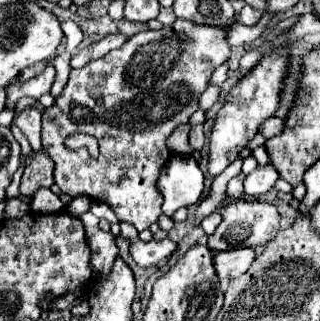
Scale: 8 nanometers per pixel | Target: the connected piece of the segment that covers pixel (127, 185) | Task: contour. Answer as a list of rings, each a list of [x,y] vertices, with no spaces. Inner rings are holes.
[[[176,19],[172,25],[166,25],[158,31],[142,31],[142,33],[136,33],[134,37],[130,37],[126,41],[126,47],[120,47],[118,51],[110,51],[110,55],[98,59],[98,61],[90,61],[88,65],[84,65],[82,69],[72,69],[70,71],[70,79],[68,79],[68,85],[64,87],[64,91],[60,93],[60,97],[56,97],[56,103],[46,109],[46,113],[42,113],[42,145],[44,145],[44,151],[52,157],[52,161],[56,163],[56,169],[54,169],[54,181],[56,185],[60,187],[62,193],[68,193],[70,197],[76,197],[76,195],[88,195],[96,201],[102,201],[102,203],[108,203],[116,217],[120,221],[126,221],[126,223],[132,223],[138,231],[144,231],[148,229],[152,223],[158,221],[158,217],[162,215],[162,193],[158,191],[156,183],[158,183],[158,177],[160,177],[160,171],[162,167],[166,165],[166,161],[170,159],[170,151],[166,147],[166,139],[172,135],[172,131],[178,127],[178,125],[186,125],[190,123],[190,117],[198,111],[198,101],[200,101],[200,95],[208,89],[208,83],[210,83],[210,77],[214,73],[216,67],[220,67],[222,63],[228,61],[230,57],[230,43],[228,43],[228,29],[230,25],[226,27],[214,27],[214,25],[198,25],[198,23],[192,23],[192,21],[186,21],[186,19]],[[74,133],[88,133],[88,135],[94,135],[98,139],[98,145],[100,145],[100,157],[94,161],[88,157],[88,151],[86,149],[68,149],[66,147],[66,139]]]

